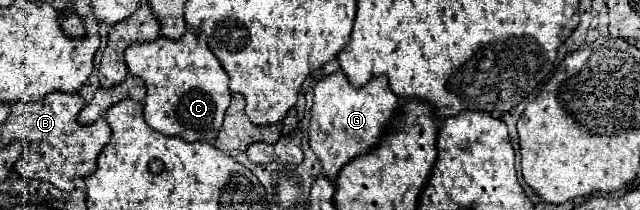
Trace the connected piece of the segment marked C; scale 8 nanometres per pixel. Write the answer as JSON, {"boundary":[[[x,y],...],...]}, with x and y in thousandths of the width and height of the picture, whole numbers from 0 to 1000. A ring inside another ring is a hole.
{"boundary":[[[294,143],[281,190],[247,171],[234,210],[203,210],[194,248],[194,295],[206,362],[225,381],[228,590],[250,638],[281,648],[291,676],[331,676],[338,657],[363,448],[356,429],[353,333],[325,238],[316,162]]]}

